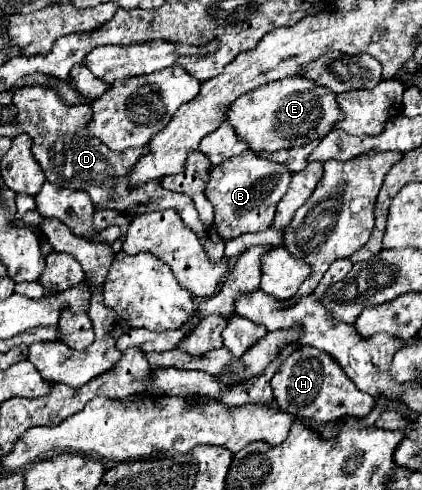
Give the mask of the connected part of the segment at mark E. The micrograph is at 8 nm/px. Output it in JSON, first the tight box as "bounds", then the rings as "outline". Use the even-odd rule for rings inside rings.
{"bounds":[228,75,344,151],"outline":[[[296,75],[280,81],[266,83],[256,91],[248,91],[236,99],[232,111],[228,111],[230,125],[236,129],[238,137],[246,139],[252,151],[278,151],[294,145],[304,145],[308,141],[328,135],[336,121],[342,121],[344,113],[336,103],[336,93],[328,87],[316,85],[314,81]]]}

